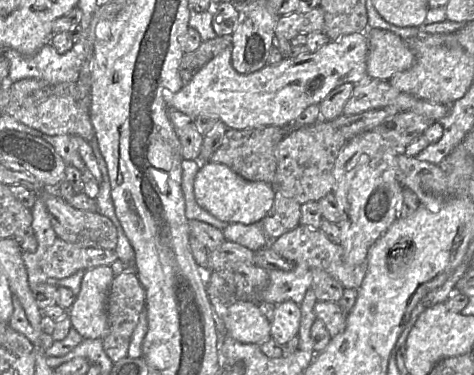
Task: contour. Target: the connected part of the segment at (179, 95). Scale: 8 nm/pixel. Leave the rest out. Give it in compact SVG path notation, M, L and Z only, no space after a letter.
M366 33L345 35L332 40L314 53L283 58L275 65L241 74L232 66L231 48L226 48L175 94L167 97L167 105L192 119L213 117L229 129L264 126L287 127L310 105L319 105L336 87L344 83L358 84L367 80L368 40Z

